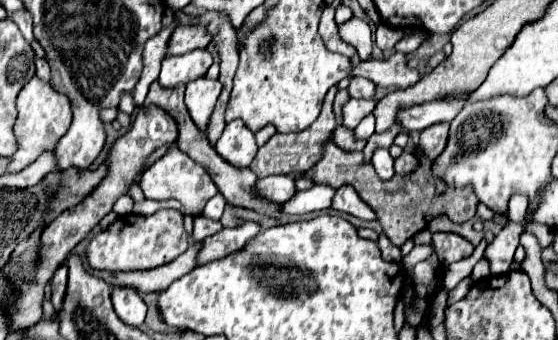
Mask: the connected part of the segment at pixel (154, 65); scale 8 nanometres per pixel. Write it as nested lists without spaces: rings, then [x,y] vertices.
[[[174,19],[156,37],[152,37],[152,39],[146,41],[146,47],[144,47],[144,71],[142,71],[142,77],[140,77],[134,93],[132,93],[132,99],[134,99],[134,105],[136,107],[142,107],[144,105],[144,99],[146,99],[146,93],[148,93],[150,85],[158,79],[160,63],[166,57],[166,47],[168,47],[168,41],[170,41],[172,31],[176,27],[178,27],[178,21]]]

